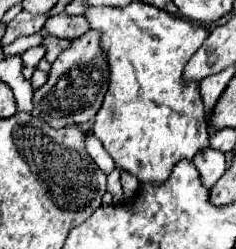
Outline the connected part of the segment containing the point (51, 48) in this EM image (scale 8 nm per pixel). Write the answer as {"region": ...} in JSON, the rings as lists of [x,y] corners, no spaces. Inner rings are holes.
{"region":[[[49,35],[49,37],[45,37],[45,39],[43,39],[43,43],[41,43],[41,45],[47,49],[45,59],[47,59],[49,63],[53,63],[53,61],[59,57],[59,53],[61,53],[61,51],[65,51],[65,49],[71,45],[71,39],[59,39],[59,37]]]}

